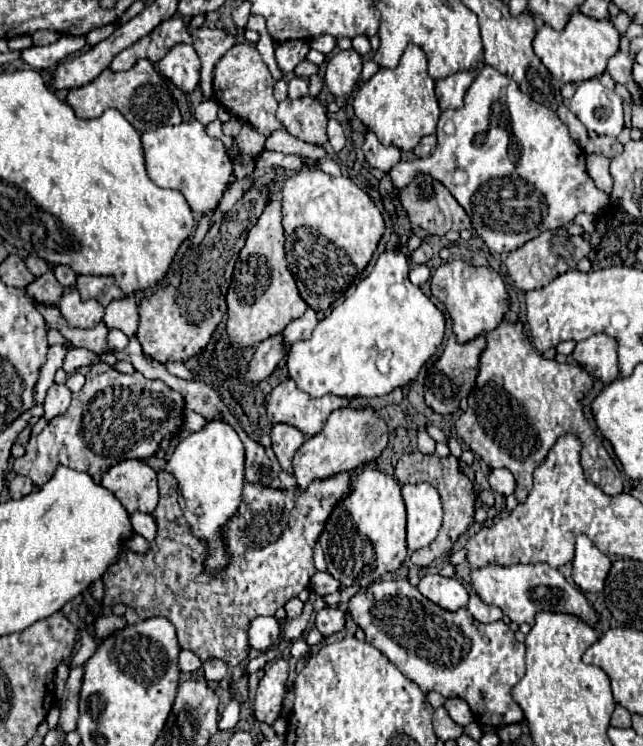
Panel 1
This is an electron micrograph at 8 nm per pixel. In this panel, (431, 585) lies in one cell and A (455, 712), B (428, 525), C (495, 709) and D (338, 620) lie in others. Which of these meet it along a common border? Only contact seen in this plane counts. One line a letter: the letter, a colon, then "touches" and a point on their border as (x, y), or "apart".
A: apart
B: apart
C: touches (442, 607)
D: apart

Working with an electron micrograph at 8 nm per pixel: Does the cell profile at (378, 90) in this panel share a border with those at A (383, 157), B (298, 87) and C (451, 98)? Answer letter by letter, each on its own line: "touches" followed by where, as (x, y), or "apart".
A: touches (381, 143)
B: apart
C: touches (436, 96)

